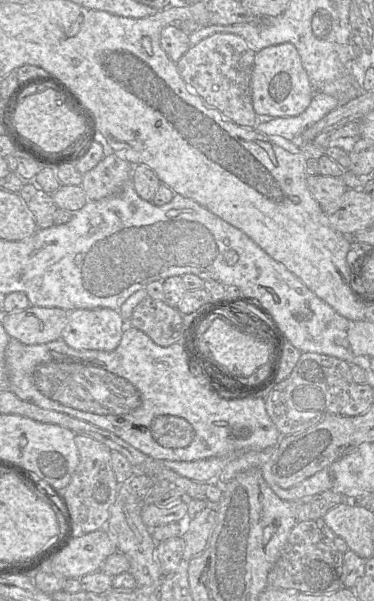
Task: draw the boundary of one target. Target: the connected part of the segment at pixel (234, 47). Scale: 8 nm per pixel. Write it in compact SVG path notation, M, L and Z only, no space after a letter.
M215 33L195 46L191 46L176 65L179 74L188 87L199 95L208 106L216 108L225 118L230 119L239 126L254 128L256 113L252 104L251 76L255 54L241 36L233 33Z

